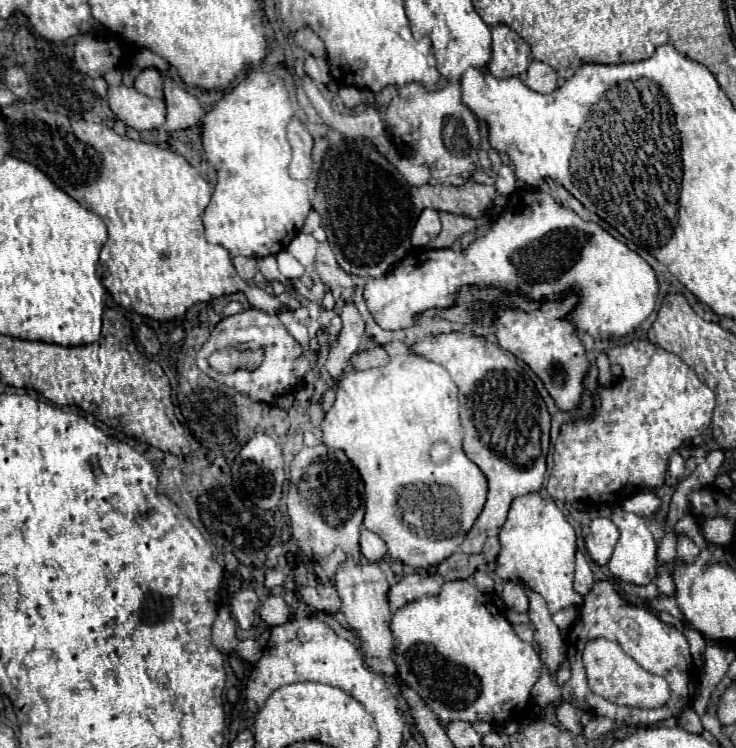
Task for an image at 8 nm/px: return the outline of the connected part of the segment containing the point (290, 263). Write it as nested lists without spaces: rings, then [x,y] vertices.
[[[281,250],[279,254],[275,254],[275,258],[277,258],[279,272],[281,272],[285,278],[295,280],[295,278],[299,278],[299,276],[305,272],[305,268],[303,268],[287,250]]]

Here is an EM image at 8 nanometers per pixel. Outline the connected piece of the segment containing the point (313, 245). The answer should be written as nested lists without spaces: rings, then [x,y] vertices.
[[[297,234],[291,244],[287,246],[287,250],[307,268],[315,262],[315,250],[317,250],[317,240],[311,234]]]

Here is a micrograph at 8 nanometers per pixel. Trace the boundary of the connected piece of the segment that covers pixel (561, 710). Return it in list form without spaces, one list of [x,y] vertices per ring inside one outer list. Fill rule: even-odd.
[[[561,702],[561,704],[557,704],[557,710],[555,710],[555,714],[557,714],[557,720],[569,730],[569,732],[581,732],[583,730],[583,726],[581,726],[581,722],[579,722],[579,710],[571,704],[571,702]]]

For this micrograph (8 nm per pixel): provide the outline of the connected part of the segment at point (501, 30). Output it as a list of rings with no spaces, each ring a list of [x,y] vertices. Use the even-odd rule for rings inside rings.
[[[505,24],[491,26],[491,60],[489,72],[497,78],[519,76],[529,66],[529,46]]]

